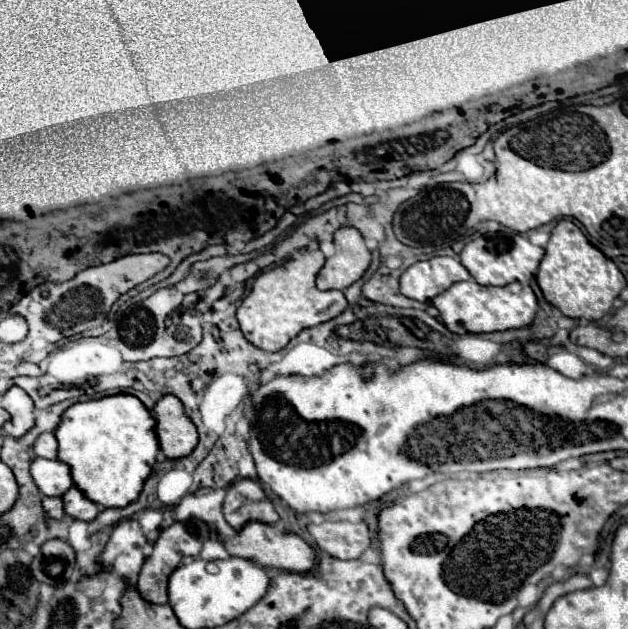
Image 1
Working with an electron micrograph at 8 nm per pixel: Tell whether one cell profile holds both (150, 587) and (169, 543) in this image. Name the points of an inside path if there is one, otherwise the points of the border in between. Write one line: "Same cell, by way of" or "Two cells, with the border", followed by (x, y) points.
Same cell, by way of (144, 577), (157, 560)

